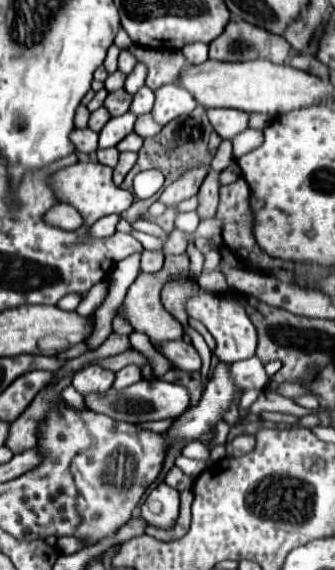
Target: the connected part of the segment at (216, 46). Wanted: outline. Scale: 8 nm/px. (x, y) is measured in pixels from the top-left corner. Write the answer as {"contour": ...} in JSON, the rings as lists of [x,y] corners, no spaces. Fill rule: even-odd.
{"contour":[[[230,21],[222,35],[210,43],[210,59],[216,61],[266,59],[272,63],[286,63],[290,51],[292,47],[282,35],[272,35],[244,21]]]}

